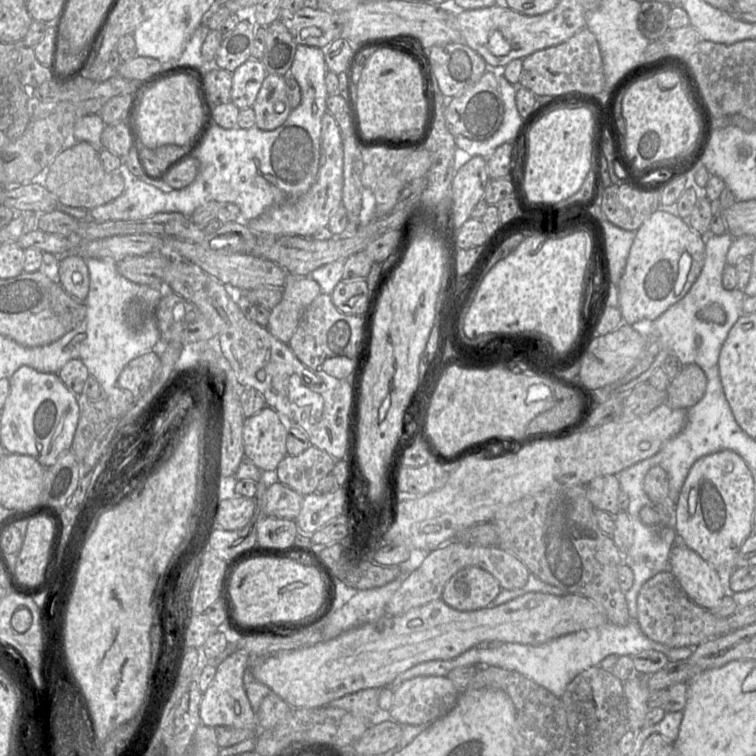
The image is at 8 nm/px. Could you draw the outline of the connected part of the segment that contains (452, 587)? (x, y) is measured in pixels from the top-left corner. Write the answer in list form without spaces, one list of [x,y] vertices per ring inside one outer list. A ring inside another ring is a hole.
[[[466,567],[446,583],[441,599],[458,611],[475,611],[488,607],[501,589],[496,578],[486,570]]]

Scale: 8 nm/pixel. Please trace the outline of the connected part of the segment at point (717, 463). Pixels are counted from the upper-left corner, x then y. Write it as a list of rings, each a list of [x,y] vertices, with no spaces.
[[[731,450],[698,459],[691,467],[676,502],[674,529],[678,539],[717,571],[732,572],[739,550],[754,532],[755,483],[745,460]]]

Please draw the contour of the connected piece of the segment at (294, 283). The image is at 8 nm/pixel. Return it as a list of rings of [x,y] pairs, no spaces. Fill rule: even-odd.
[[[309,276],[289,277],[281,301],[270,310],[267,329],[279,341],[289,343],[304,310],[321,294],[319,284]]]

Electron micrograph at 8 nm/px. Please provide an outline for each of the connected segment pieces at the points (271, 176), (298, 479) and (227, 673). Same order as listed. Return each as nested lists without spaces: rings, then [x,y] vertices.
[[[297,44],[289,75],[300,86],[301,102],[291,110],[281,126],[270,131],[261,130],[256,125],[250,129],[239,127],[225,129],[213,122],[213,118],[209,115],[203,135],[189,156],[196,156],[200,163],[198,175],[190,185],[164,192],[135,176],[131,182],[125,182],[125,189],[119,197],[109,203],[89,209],[89,216],[96,222],[143,219],[165,212],[179,212],[190,217],[196,208],[215,200],[219,203],[236,204],[241,210],[241,219],[250,221],[275,204],[286,203],[288,199],[298,199],[311,188],[319,169],[322,117],[328,111],[326,100],[329,95],[325,83],[327,72],[321,48]]]
[[[310,446],[298,456],[286,455],[278,464],[278,482],[302,496],[316,492],[322,478],[331,474],[336,460],[327,452]]]
[[[238,650],[228,656],[217,668],[208,689],[203,693],[199,714],[201,723],[208,727],[227,726],[236,729],[257,729],[257,716],[252,709],[243,683],[249,654]]]

